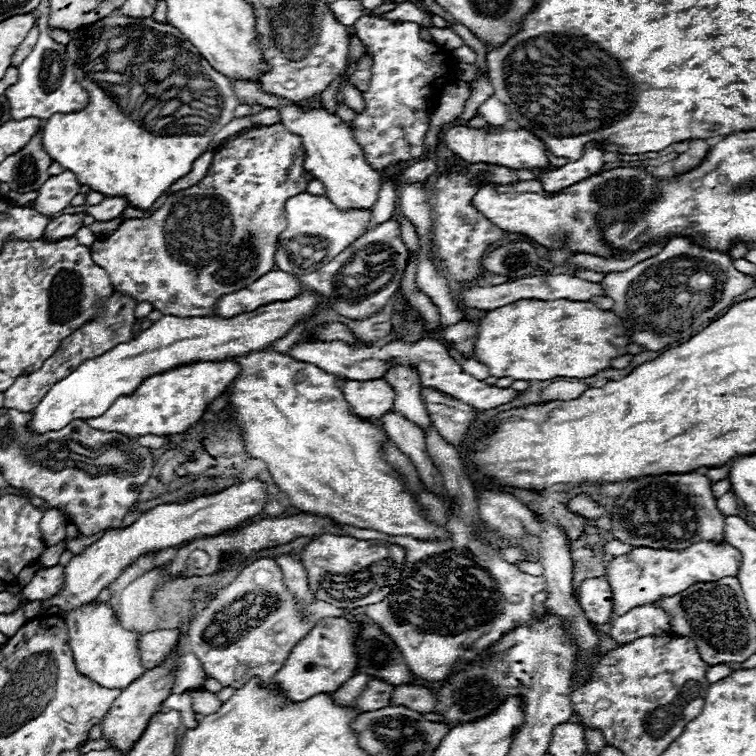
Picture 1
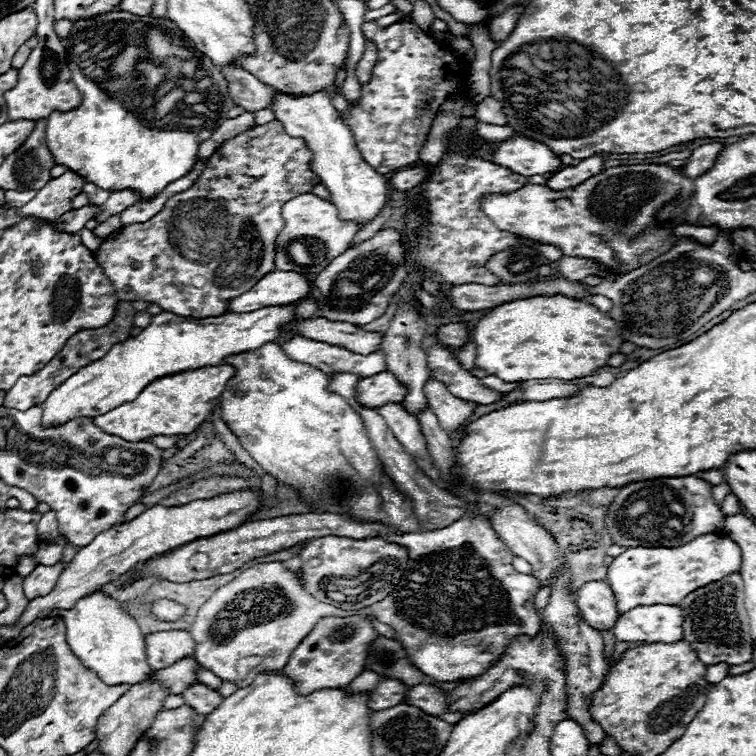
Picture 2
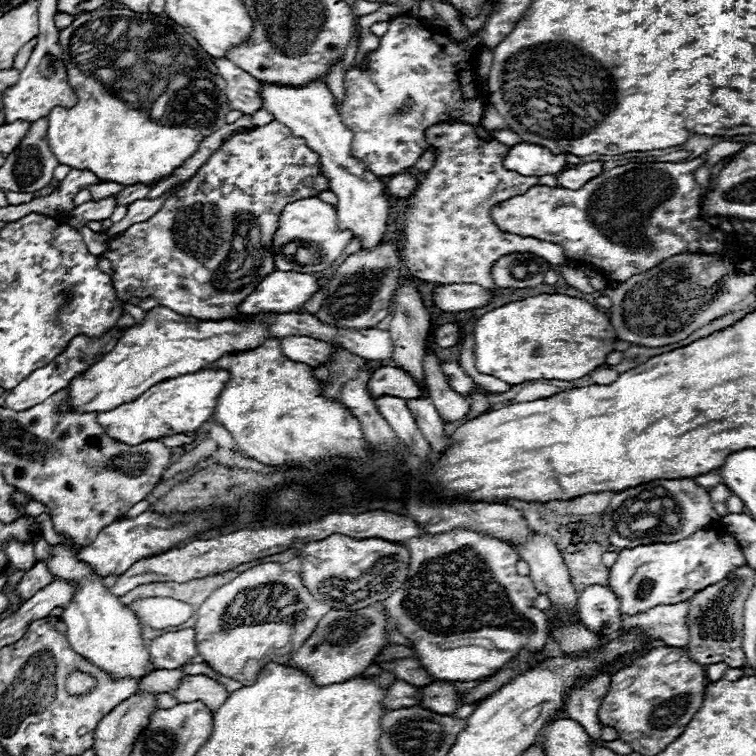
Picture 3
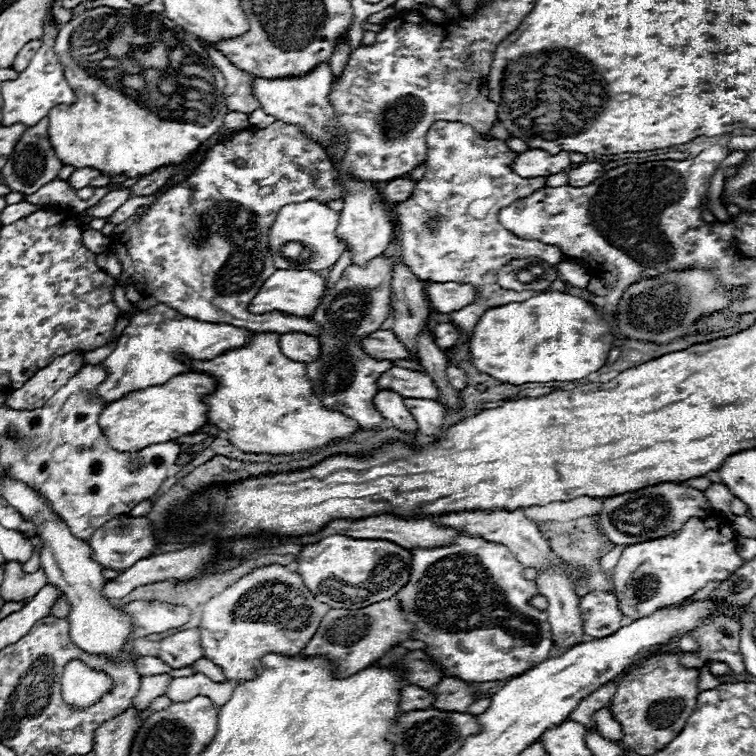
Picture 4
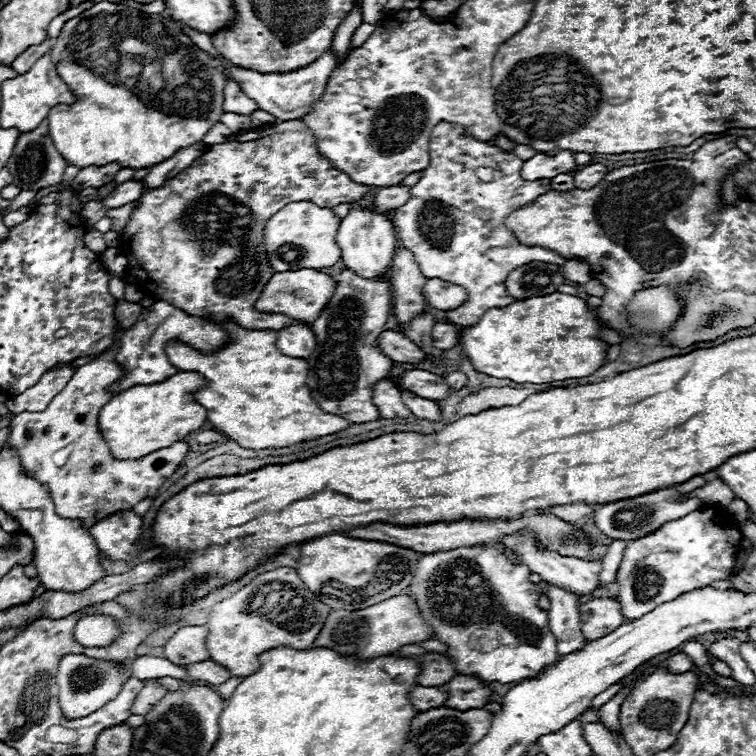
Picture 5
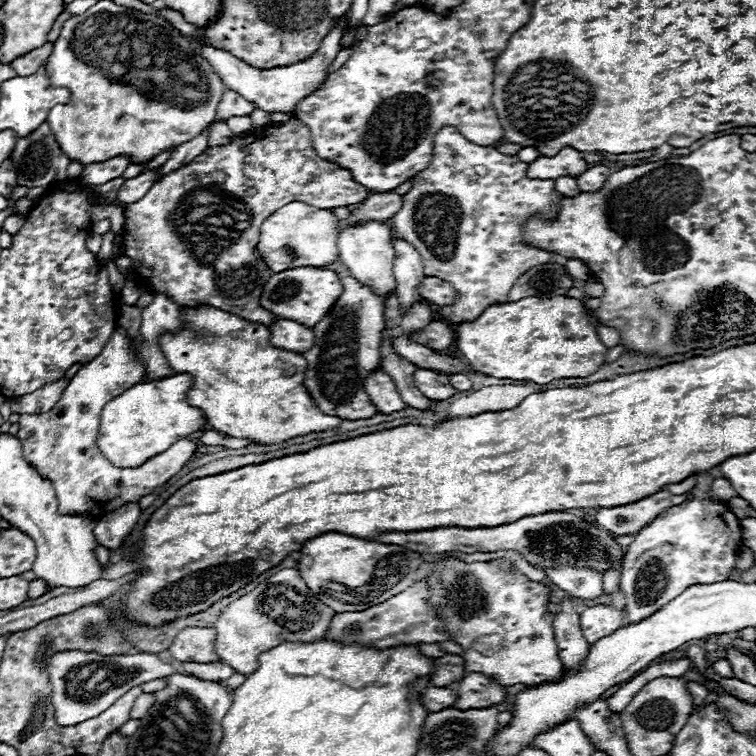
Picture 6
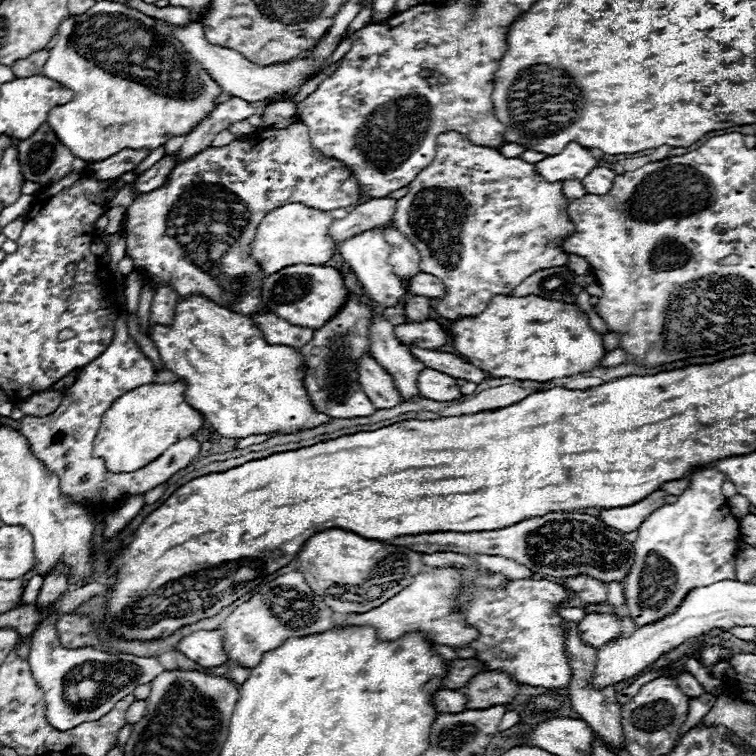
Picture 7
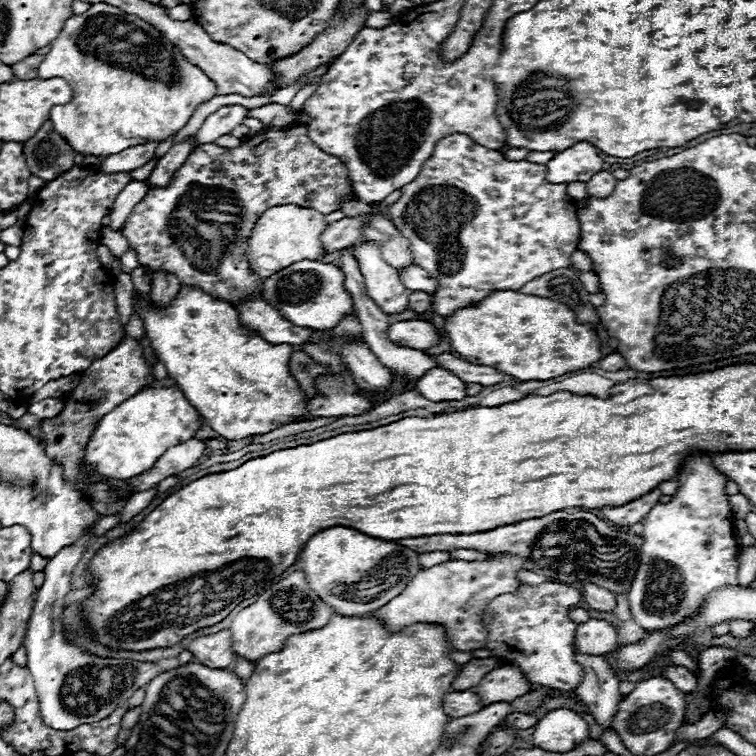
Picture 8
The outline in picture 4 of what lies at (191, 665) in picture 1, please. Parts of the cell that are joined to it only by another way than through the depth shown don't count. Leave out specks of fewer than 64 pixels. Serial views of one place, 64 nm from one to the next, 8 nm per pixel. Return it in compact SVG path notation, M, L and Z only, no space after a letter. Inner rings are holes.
M156 674L156 676L142 676L140 678L140 692L136 694L136 700L134 704L142 710L148 708L148 704L156 698L156 696L162 696L166 694L168 690L168 684L174 676L170 674Z

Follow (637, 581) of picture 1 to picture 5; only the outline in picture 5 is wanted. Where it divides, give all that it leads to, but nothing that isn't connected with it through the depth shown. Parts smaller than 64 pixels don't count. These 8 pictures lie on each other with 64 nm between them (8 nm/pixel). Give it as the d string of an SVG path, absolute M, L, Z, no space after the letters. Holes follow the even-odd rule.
M696 510L680 520L664 524L658 532L632 540L616 572L620 584L620 608L626 618L638 620L658 604L674 600L692 588L704 588L714 580L726 580L738 566L736 548L742 540L738 522L724 510Z

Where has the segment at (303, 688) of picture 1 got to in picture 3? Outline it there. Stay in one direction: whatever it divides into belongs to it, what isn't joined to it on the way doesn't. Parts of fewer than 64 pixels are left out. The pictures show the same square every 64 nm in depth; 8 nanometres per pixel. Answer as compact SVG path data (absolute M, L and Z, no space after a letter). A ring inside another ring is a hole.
M368 606L354 612L332 610L328 612L328 616L320 618L316 632L312 632L312 636L292 654L290 664L296 664L296 668L304 668L308 676L316 676L316 684L336 684L336 680L352 680L352 676L360 676L368 668L368 664L376 658L380 648L388 642L384 628L396 628L396 626L388 624L384 614L376 606Z

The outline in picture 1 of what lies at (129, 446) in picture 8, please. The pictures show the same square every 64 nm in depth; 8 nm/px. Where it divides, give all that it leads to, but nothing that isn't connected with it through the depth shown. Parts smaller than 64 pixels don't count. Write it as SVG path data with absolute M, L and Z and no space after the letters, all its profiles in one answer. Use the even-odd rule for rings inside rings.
M224 358L218 362L192 362L176 366L168 372L148 376L140 382L132 396L120 396L108 412L98 418L88 418L92 428L100 428L104 432L120 432L124 436L168 436L188 430L194 422L198 422L206 410L206 406L218 398L228 384L240 374L240 364L236 358Z

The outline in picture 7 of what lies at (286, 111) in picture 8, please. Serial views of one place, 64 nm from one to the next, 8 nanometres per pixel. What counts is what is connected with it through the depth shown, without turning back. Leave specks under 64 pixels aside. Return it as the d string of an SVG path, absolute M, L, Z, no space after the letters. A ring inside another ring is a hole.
M278 102L278 104L272 104L272 106L264 108L262 118L264 118L264 124L266 126L286 128L294 120L298 120L298 116L296 116L296 104L294 102Z

